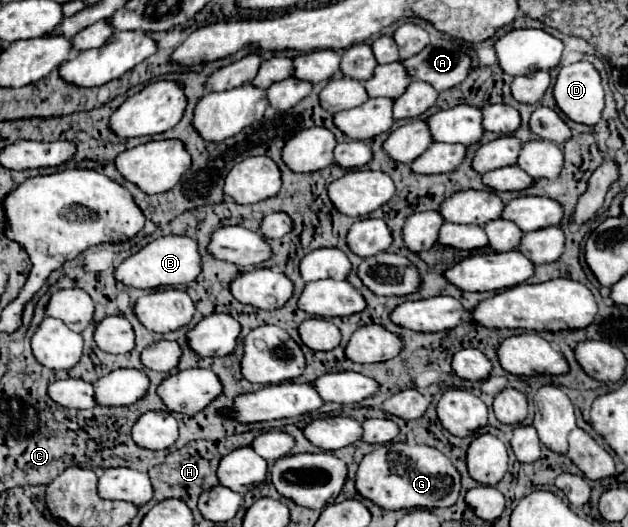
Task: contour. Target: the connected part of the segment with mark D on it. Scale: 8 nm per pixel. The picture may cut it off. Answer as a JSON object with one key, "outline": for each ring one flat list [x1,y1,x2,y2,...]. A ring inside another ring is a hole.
{"outline":[[588,61,564,65,554,85,554,99,572,121,596,125,604,109,600,73]]}

